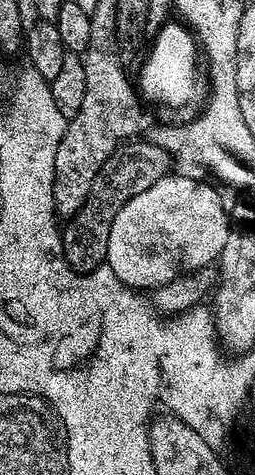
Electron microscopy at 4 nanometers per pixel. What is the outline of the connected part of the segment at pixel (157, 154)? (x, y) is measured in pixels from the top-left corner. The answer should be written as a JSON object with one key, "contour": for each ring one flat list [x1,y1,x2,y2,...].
{"contour":[[133,139,119,145,117,151,113,151,113,155,101,163,101,171,97,171,97,179,93,179,93,187,89,187,89,199,85,199,81,211,73,214,62,226,63,254,69,267,78,273,91,273,100,268,107,259,109,227,117,211,121,211,121,207,125,207,133,195,153,187,157,179,167,176,172,169,170,154,149,139]]}

